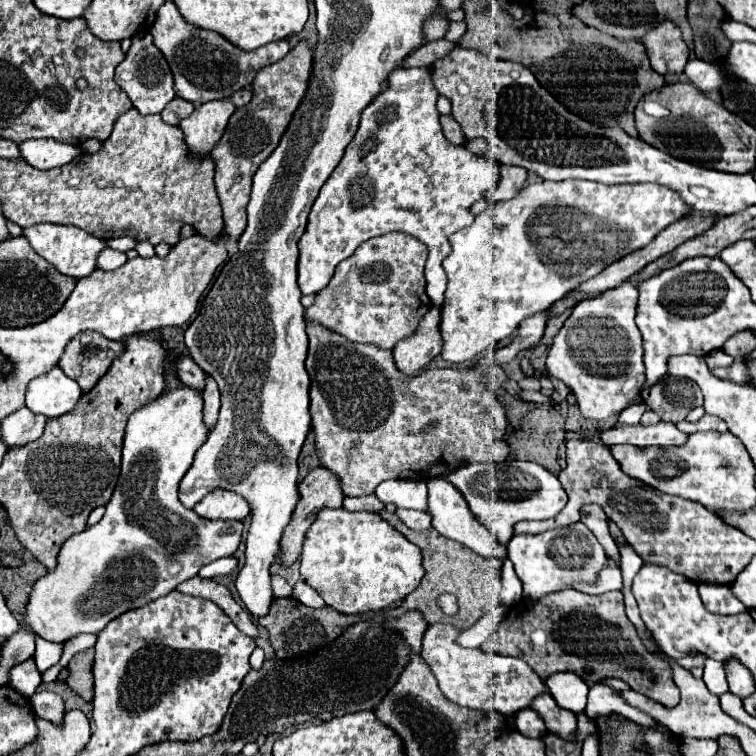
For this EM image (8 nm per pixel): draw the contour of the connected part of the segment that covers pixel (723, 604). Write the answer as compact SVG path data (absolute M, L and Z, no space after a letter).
M700 584L698 590L704 606L714 614L740 614L740 610L746 610L746 606L740 600L736 600L728 586Z

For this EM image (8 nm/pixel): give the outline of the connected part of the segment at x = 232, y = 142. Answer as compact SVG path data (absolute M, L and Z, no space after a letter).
M300 40L280 62L264 66L256 74L252 82L252 102L232 114L222 140L210 154L210 158L216 162L216 190L224 210L224 232L232 240L238 240L246 226L244 210L248 206L248 194L252 188L252 174L256 174L258 166L274 152L280 138L284 136L284 130L288 128L288 122L292 122L296 106L300 106L308 90L310 74L312 44Z

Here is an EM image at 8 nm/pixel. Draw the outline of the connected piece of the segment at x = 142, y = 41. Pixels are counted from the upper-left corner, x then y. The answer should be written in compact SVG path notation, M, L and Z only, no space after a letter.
M140 32L132 36L132 46L126 58L116 66L116 82L132 100L132 106L140 114L158 114L164 106L176 96L174 94L174 78L164 54L154 46L150 32Z

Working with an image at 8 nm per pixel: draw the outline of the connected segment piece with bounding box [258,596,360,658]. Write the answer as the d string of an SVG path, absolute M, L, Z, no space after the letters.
M288 596L288 598L274 598L270 612L264 618L260 618L258 622L260 622L260 626L266 626L266 630L268 630L276 658L292 658L296 654L310 654L318 648L328 646L328 642L336 640L350 624L354 624L358 620L360 620L358 616L340 614L338 610L332 610L330 606L324 606L320 610L308 608Z

